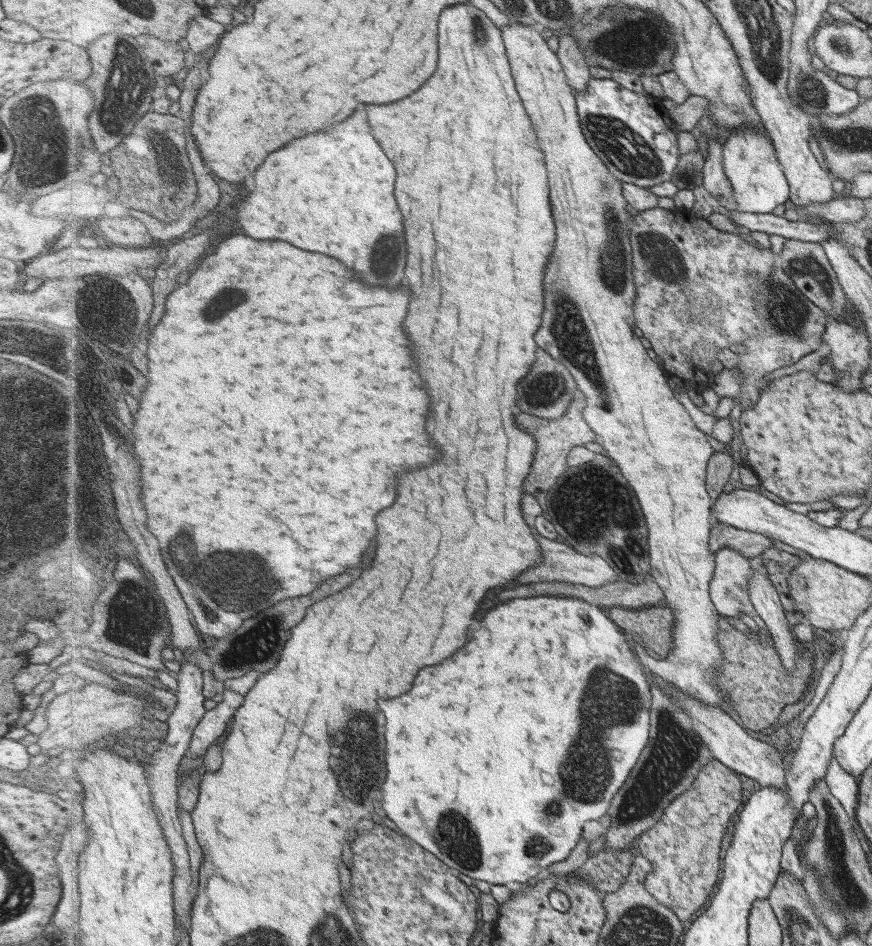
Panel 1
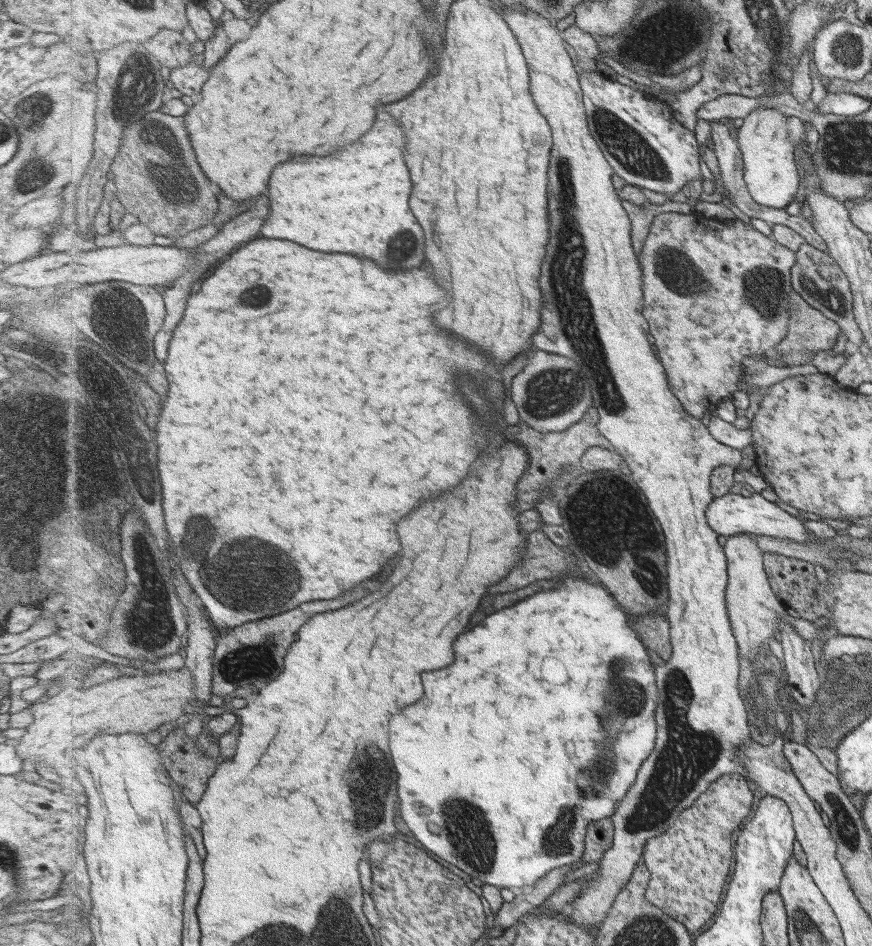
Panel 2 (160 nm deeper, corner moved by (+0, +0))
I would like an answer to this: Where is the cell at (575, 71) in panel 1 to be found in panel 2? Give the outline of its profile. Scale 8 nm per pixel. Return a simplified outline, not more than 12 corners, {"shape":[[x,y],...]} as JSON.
{"shape":[[571,24],[563,38],[580,68],[595,71],[601,57],[594,34]]}

